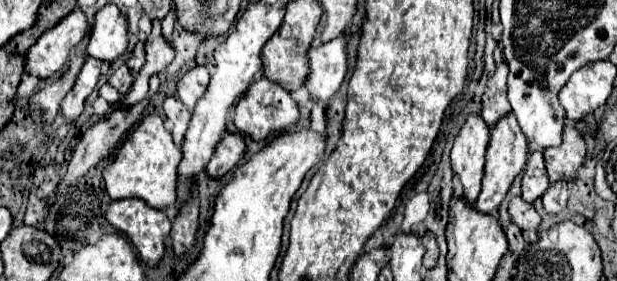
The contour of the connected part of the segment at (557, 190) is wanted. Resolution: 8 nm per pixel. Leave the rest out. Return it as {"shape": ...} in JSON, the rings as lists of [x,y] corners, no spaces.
{"shape":[[[559,181],[555,185],[549,187],[549,191],[541,197],[543,201],[543,209],[549,215],[557,215],[567,207],[567,199],[569,199],[569,191],[567,191],[567,183]]]}

